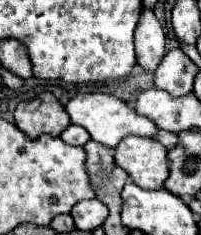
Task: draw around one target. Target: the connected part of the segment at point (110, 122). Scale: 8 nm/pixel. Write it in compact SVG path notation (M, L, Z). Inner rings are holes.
M97 92L97 94L77 94L73 100L69 100L67 112L69 112L73 124L83 126L97 144L103 144L107 148L115 148L129 134L155 138L157 132L159 132L159 128L155 126L153 120L137 114L123 100L119 100L111 94L101 94L101 92Z

